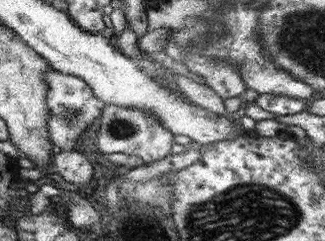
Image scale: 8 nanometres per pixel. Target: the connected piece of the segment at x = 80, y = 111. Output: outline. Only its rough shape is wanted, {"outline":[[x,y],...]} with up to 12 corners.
{"outline":[[49,71],[51,140],[63,151],[105,102],[80,77]]}

